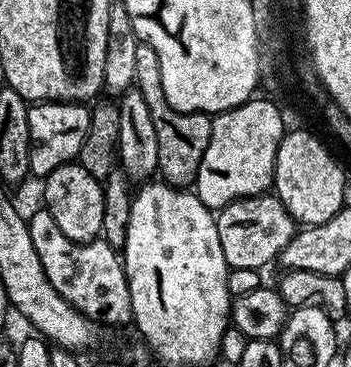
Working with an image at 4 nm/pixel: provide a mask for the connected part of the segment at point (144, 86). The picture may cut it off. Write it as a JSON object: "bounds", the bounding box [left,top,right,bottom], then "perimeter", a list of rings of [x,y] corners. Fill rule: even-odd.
{"bounds":[135,41,213,187],"perimeter":[[[142,41],[135,55],[135,88],[143,92],[143,100],[147,100],[147,108],[151,112],[151,120],[155,120],[155,136],[159,140],[157,168],[160,177],[171,186],[192,187],[197,180],[203,152],[207,152],[207,144],[211,140],[213,118],[208,114],[179,112],[171,108],[171,104],[167,104],[167,96],[163,96],[163,76],[159,72],[159,56],[155,56],[155,48]]]}

